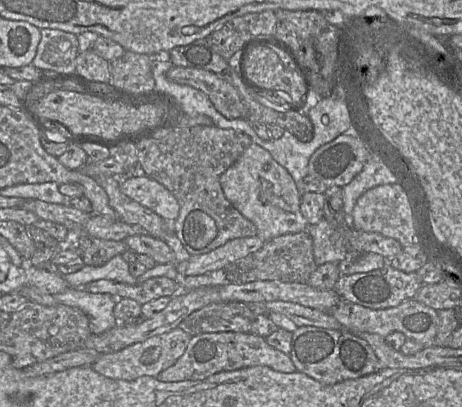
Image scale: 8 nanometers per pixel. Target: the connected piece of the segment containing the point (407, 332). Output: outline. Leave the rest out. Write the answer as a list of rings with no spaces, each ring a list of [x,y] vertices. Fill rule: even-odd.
[[[414,298],[404,301],[398,306],[385,309],[371,309],[341,300],[330,313],[345,330],[352,333],[367,332],[386,337],[392,332],[401,332],[408,339],[415,340],[424,345],[433,344],[439,326],[438,311]]]

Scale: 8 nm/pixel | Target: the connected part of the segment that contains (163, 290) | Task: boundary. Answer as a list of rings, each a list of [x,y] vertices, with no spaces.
[[[165,276],[150,278],[134,285],[102,279],[90,282],[85,289],[90,293],[108,293],[133,299],[141,305],[163,296],[173,297],[181,291],[176,280]]]

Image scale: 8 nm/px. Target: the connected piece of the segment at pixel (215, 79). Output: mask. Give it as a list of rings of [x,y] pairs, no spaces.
[[[174,66],[167,77],[175,83],[202,91],[225,118],[247,118],[247,107],[237,89],[213,72]]]

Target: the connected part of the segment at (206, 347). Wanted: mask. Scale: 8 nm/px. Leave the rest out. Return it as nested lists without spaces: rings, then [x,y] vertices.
[[[218,332],[192,336],[183,355],[175,364],[161,371],[156,379],[163,382],[204,380],[218,372],[252,366],[266,366],[283,373],[296,371],[290,355],[271,347],[265,338],[250,332]]]

